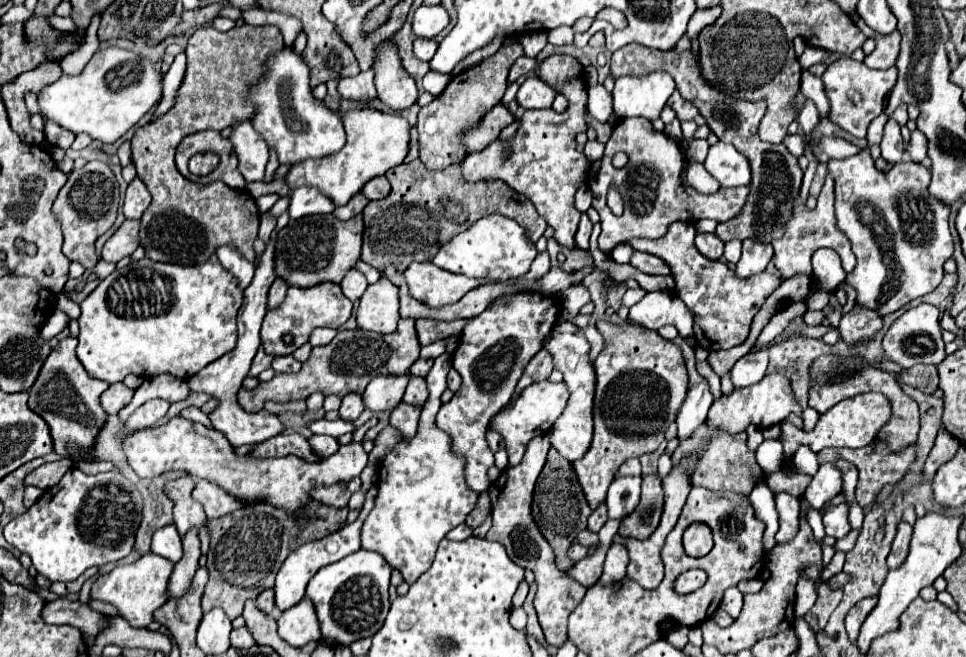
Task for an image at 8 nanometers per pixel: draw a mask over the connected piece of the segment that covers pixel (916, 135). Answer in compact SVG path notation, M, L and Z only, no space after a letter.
M921 130L911 132L911 140L909 140L909 146L907 146L907 152L909 152L913 162L921 162L927 156L927 138L925 138L925 134L921 134Z

